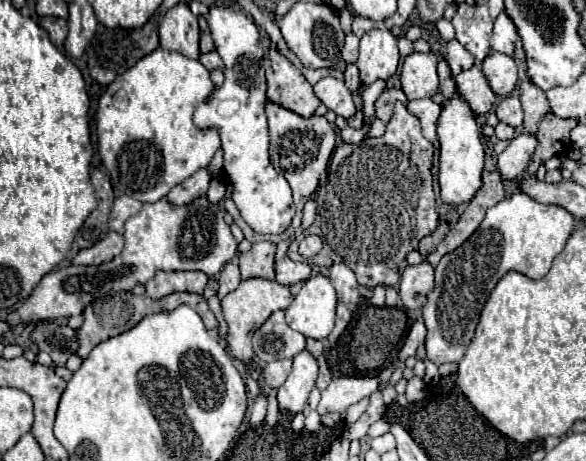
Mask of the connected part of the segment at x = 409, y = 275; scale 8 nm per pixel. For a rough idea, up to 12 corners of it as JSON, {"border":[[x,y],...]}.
{"border":[[430,262],[406,266],[400,298],[410,310],[422,308],[434,290]]}

